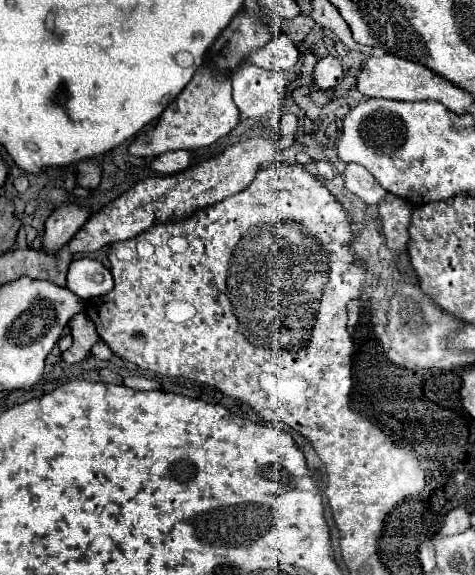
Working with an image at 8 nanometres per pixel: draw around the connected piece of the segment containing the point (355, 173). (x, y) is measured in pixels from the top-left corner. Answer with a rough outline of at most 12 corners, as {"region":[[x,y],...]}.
{"region":[[348,164],[346,188],[368,206],[388,192],[364,166]]}

